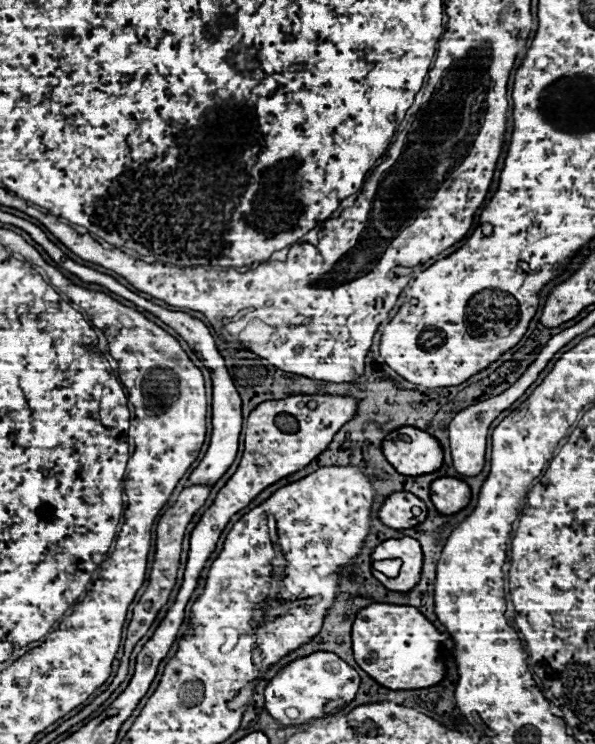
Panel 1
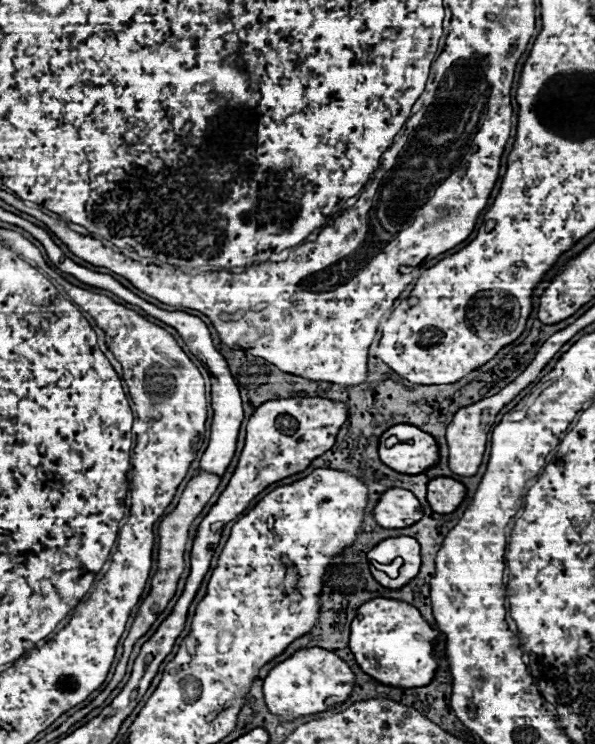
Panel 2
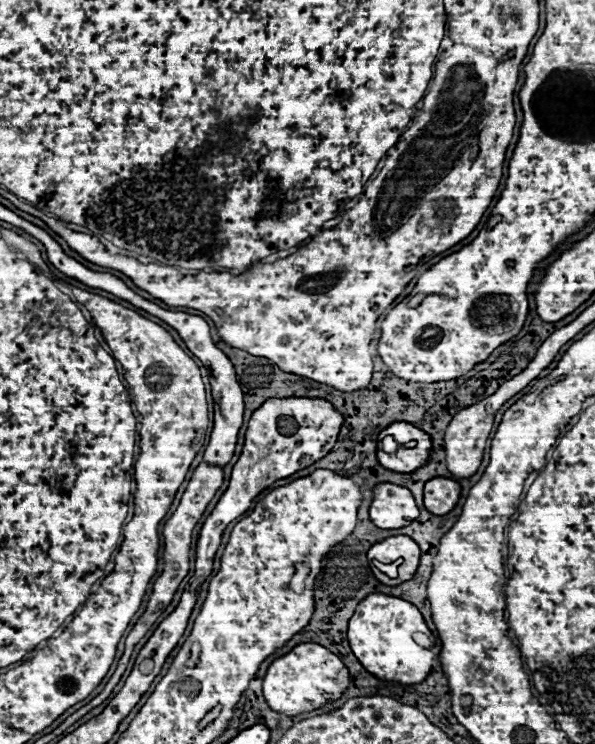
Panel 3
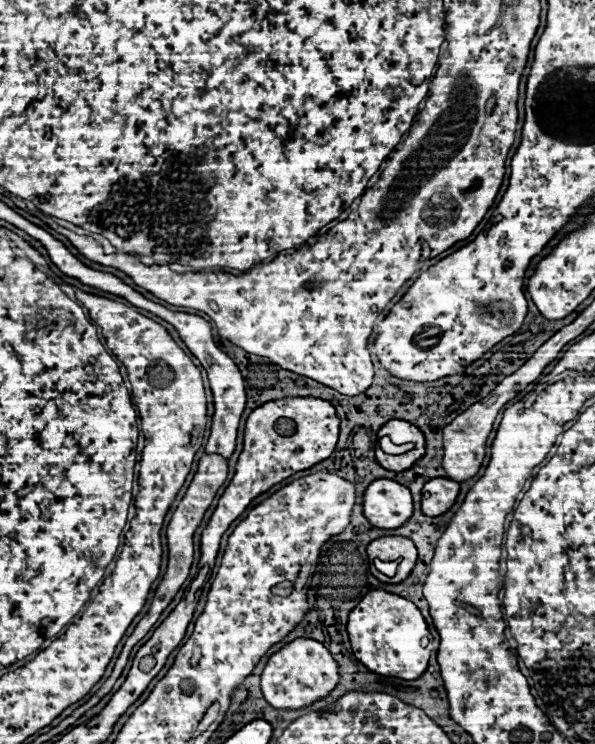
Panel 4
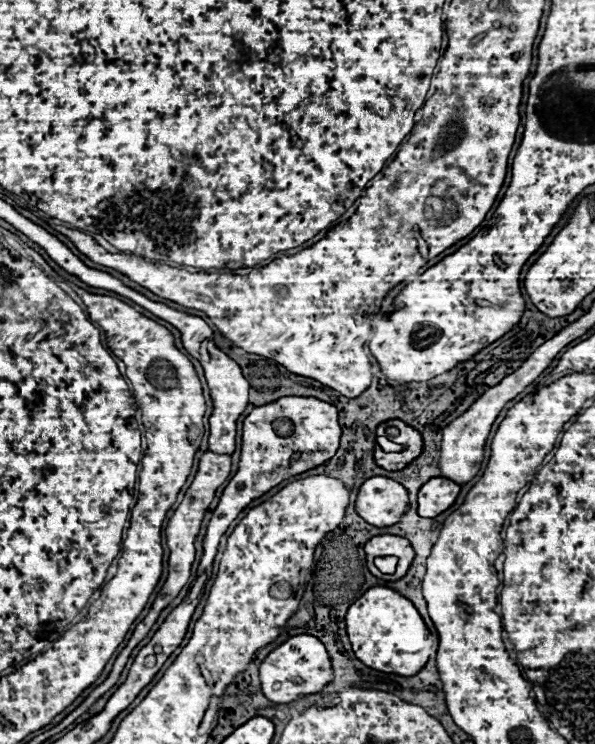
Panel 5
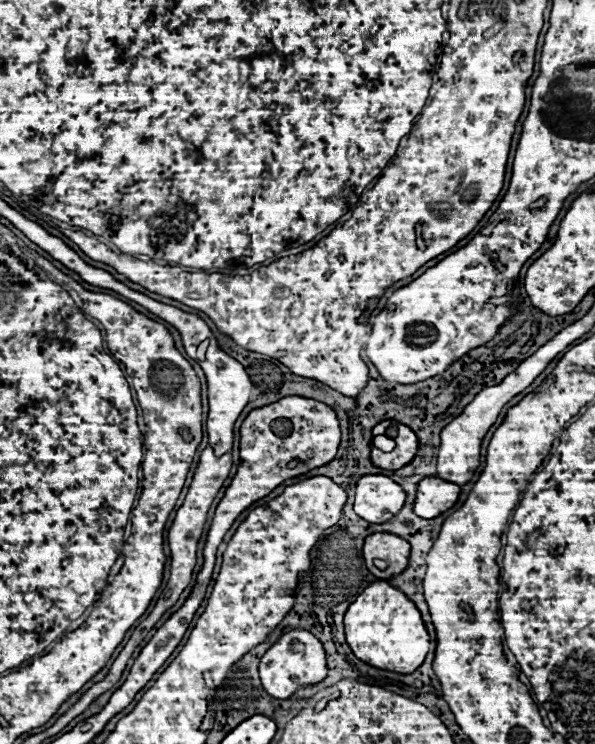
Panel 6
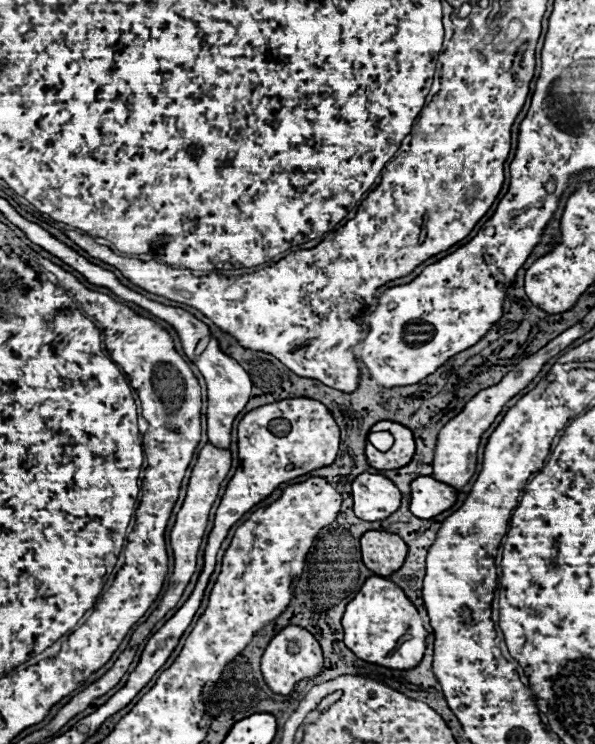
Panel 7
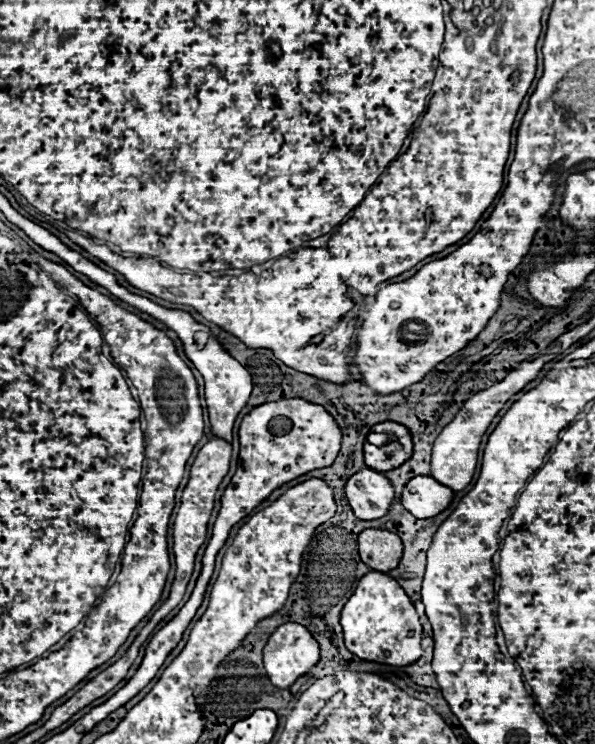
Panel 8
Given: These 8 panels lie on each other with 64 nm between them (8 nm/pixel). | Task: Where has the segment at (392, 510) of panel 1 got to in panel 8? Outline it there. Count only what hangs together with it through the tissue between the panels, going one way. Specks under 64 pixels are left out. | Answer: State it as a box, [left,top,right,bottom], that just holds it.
[346,468,396,520]

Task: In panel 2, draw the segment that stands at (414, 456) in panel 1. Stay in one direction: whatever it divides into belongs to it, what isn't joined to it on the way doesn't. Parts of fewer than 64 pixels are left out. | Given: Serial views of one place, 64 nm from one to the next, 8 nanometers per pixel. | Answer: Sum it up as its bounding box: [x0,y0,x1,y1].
[380,424,440,474]

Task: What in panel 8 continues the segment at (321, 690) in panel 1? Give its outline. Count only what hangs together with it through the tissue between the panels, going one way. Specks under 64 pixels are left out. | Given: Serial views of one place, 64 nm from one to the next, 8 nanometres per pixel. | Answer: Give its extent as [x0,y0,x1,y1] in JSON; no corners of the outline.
[264,622,320,690]

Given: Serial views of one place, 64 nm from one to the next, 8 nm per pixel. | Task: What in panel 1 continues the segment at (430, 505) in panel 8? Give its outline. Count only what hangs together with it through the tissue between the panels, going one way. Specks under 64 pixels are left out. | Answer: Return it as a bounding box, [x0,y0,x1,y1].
[430,478,470,514]

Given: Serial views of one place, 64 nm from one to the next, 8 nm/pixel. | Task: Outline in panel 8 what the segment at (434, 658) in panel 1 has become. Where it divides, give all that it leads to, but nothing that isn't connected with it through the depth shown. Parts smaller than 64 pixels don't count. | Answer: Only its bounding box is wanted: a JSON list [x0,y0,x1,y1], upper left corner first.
[340,572,422,666]

